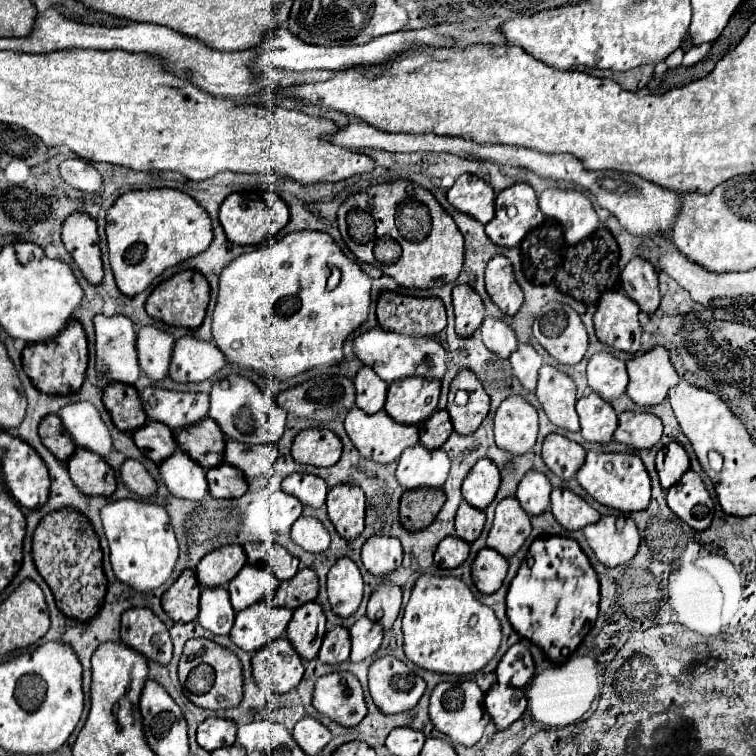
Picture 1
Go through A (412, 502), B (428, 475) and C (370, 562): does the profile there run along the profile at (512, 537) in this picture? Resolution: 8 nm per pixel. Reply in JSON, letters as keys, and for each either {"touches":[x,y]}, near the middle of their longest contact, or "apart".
{"A":"apart","B":"apart","C":"apart"}

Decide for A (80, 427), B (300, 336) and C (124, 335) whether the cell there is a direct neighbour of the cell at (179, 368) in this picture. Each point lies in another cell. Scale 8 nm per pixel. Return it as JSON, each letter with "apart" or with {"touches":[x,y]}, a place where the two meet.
{"A":"apart","B":{"touches":[220,350]},"C":"apart"}

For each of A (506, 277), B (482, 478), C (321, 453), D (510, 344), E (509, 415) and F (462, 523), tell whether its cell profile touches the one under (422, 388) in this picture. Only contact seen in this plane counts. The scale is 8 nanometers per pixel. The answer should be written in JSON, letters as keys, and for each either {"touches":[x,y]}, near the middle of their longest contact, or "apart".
{"A":"apart","B":"apart","C":"apart","D":"apart","E":"apart","F":"apart"}

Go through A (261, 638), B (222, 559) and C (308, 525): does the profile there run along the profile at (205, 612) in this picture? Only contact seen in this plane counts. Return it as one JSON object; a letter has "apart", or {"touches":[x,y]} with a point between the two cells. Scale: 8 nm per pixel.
{"A":{"touches":[233,623]},"B":{"touches":[213,586]},"C":"apart"}

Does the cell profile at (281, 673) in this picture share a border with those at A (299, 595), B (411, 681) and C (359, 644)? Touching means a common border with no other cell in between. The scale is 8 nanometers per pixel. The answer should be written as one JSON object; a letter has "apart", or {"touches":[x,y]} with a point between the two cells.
{"A":"apart","B":"apart","C":"apart"}

